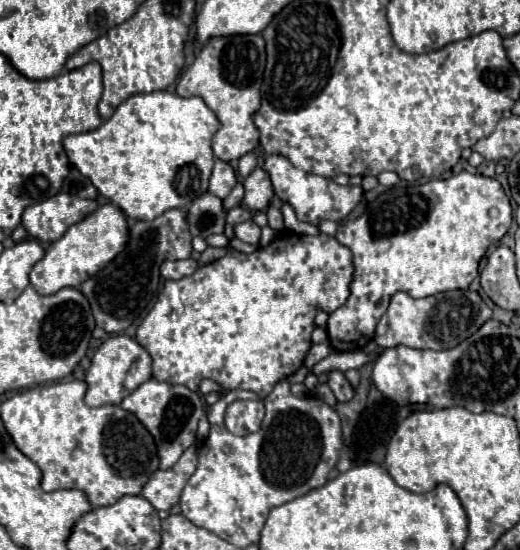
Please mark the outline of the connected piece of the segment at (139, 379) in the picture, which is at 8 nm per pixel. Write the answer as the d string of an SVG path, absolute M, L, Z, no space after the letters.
M111 335L101 343L101 347L95 351L91 359L91 367L85 375L87 393L85 403L89 407L101 407L101 405L119 405L123 397L127 397L131 391L135 391L141 383L151 379L151 357L149 353L131 337L127 335Z

